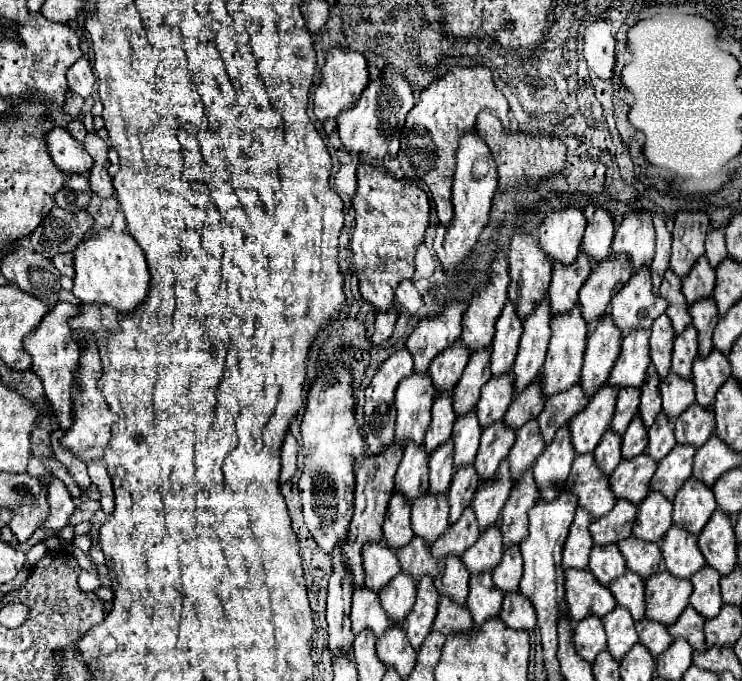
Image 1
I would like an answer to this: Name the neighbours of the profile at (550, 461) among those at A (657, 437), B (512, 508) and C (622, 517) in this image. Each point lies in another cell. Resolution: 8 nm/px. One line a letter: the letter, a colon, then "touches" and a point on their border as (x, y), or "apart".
A: apart
B: touches (535, 482)
C: apart

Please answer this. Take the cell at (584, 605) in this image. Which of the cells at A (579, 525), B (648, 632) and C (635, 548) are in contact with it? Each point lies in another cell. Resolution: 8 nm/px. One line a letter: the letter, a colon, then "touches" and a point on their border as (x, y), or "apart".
A: touches (576, 569)
B: apart
C: apart

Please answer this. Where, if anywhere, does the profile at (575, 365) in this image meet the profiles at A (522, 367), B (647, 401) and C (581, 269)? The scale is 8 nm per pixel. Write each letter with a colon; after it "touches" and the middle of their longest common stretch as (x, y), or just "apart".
A: touches (548, 342)
B: apart
C: touches (566, 312)

